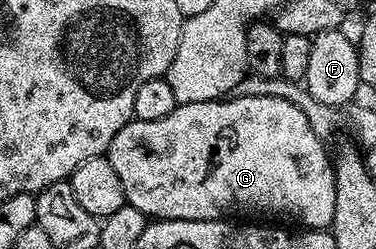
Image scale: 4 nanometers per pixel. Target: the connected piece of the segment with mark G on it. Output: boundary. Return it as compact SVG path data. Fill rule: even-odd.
M272 94L270 96L246 96L241 98L239 96L229 96L223 100L217 100L214 102L195 102L194 104L180 104L177 105L174 112L170 112L170 116L162 116L162 120L146 120L145 122L137 122L135 120L126 123L125 126L120 129L118 136L114 136L114 140L110 140L108 145L107 158L110 160L110 164L114 164L114 172L118 172L118 180L122 180L122 192L124 193L124 201L129 206L138 208L138 212L148 215L152 220L163 220L169 218L170 220L214 220L215 218L224 220L229 216L240 216L236 214L265 214L265 219L276 220L281 214L284 218L297 218L299 225L304 228L311 228L313 230L328 230L334 220L334 204L336 203L336 172L334 169L333 159L330 154L324 151L325 143L321 138L316 135L314 128L310 128L310 120L306 120L306 116L302 112L302 108L298 108L290 100L285 98L276 98Z

